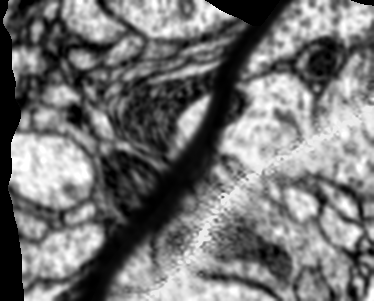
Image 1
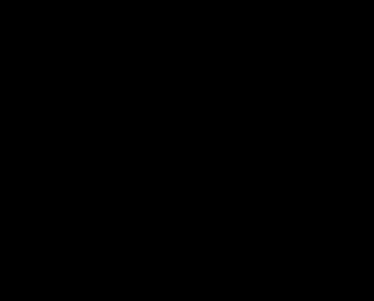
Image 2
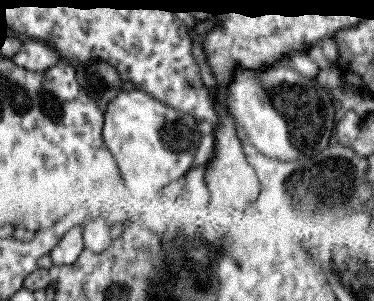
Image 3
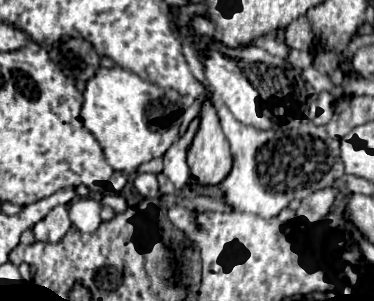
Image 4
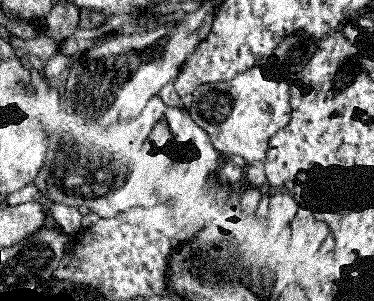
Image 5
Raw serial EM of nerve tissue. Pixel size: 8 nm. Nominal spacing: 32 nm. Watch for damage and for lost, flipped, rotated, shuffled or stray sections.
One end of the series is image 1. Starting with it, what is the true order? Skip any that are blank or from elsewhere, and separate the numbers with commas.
1, 5, 4, 3

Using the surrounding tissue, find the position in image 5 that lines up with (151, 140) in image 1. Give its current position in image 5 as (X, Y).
(95, 110)

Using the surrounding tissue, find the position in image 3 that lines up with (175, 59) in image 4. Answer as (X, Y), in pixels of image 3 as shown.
(193, 83)

